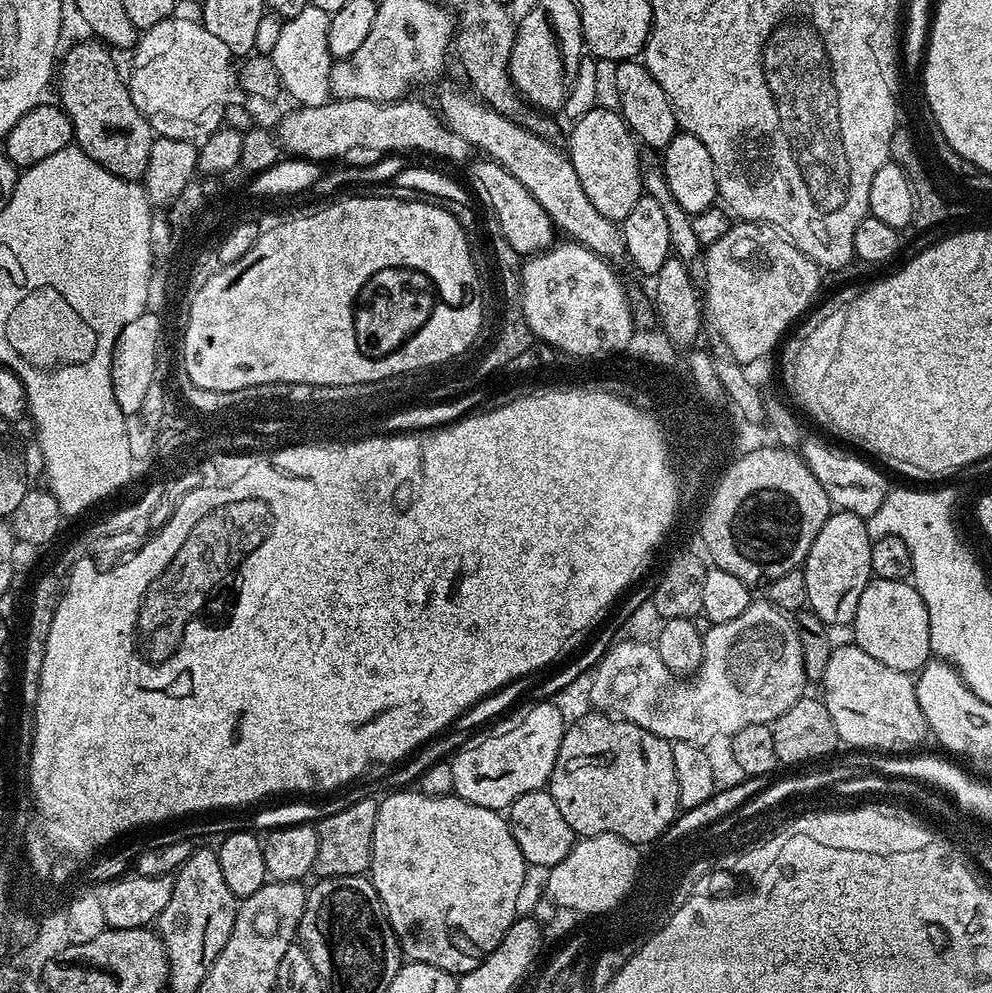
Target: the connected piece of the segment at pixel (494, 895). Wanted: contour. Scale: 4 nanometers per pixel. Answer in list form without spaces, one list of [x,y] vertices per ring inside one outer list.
[[[410,790],[392,791],[396,792],[390,793],[384,801],[381,799],[376,809],[376,821],[374,822],[376,842],[370,879],[374,890],[378,890],[378,898],[382,898],[390,926],[394,930],[396,939],[400,942],[401,953],[409,961],[438,966],[453,974],[463,974],[474,970],[495,950],[498,942],[502,942],[506,930],[511,926],[512,921],[517,919],[516,903],[519,902],[520,891],[524,888],[524,871],[526,871],[522,850],[518,850],[518,842],[514,842],[514,834],[510,830],[507,819],[497,809],[471,804],[455,794],[427,796],[418,790],[412,790],[412,792],[406,792]]]

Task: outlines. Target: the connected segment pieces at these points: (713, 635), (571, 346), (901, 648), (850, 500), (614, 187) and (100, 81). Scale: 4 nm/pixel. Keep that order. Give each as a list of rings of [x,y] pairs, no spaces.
[[[753,599],[751,606],[746,610],[742,610],[742,614],[738,614],[738,618],[730,618],[730,622],[722,622],[721,624],[713,624],[710,631],[704,633],[704,649],[702,650],[702,662],[700,668],[691,678],[677,676],[667,666],[666,662],[662,662],[662,658],[658,654],[655,643],[645,642],[642,640],[633,640],[624,638],[621,644],[616,644],[604,657],[600,660],[596,672],[591,673],[593,685],[590,691],[590,704],[595,711],[617,720],[625,720],[634,726],[642,726],[642,730],[650,730],[650,734],[658,734],[658,738],[669,742],[690,742],[691,744],[699,744],[708,746],[711,740],[727,741],[734,734],[738,734],[738,730],[742,730],[745,726],[754,726],[755,724],[771,724],[773,720],[777,720],[782,714],[786,714],[786,710],[790,710],[790,706],[794,706],[794,702],[798,702],[806,695],[804,684],[809,683],[808,675],[804,669],[804,655],[802,654],[802,642],[796,633],[796,626],[793,617],[789,613],[781,612],[780,609],[768,603],[767,599]]]
[[[553,243],[536,255],[527,257],[519,269],[518,300],[528,310],[531,325],[541,336],[547,336],[552,343],[560,344],[561,348],[568,348],[571,352],[600,352],[603,349],[633,344],[633,305],[628,302],[628,296],[624,293],[623,282],[616,277],[617,269],[603,256],[591,252],[585,244],[560,243]]]
[[[873,579],[866,590],[862,590],[862,598],[858,598],[858,610],[850,628],[856,631],[854,643],[866,650],[870,658],[878,658],[882,666],[916,674],[930,659],[930,618],[926,602],[922,602],[918,590],[911,583]]]
[[[816,434],[805,435],[801,439],[798,449],[801,456],[807,462],[811,473],[821,483],[822,488],[826,490],[826,494],[830,497],[833,507],[836,507],[839,511],[858,514],[859,517],[868,519],[874,514],[874,511],[878,510],[878,507],[882,506],[882,502],[888,497],[890,483],[888,484],[884,476],[886,474],[877,465],[874,465],[874,467],[870,463],[848,454],[844,449],[828,442],[826,440],[828,439],[827,437],[820,436]]]
[[[615,107],[592,108],[582,114],[582,118],[574,121],[571,127],[566,155],[578,173],[578,182],[582,182],[582,190],[586,190],[586,198],[590,198],[594,210],[598,210],[602,218],[623,222],[626,214],[634,210],[638,198],[645,195],[641,149],[636,137]]]
[[[95,38],[87,39],[81,44],[74,45],[65,54],[64,61],[62,61],[63,56],[59,61],[60,97],[58,97],[58,103],[72,123],[75,147],[81,148],[90,158],[94,158],[94,162],[98,162],[103,168],[110,170],[110,174],[123,180],[139,181],[148,165],[154,133],[147,119],[131,100],[129,85],[123,75],[120,77],[120,72],[116,69],[115,62],[112,61],[113,53],[101,41]]]

